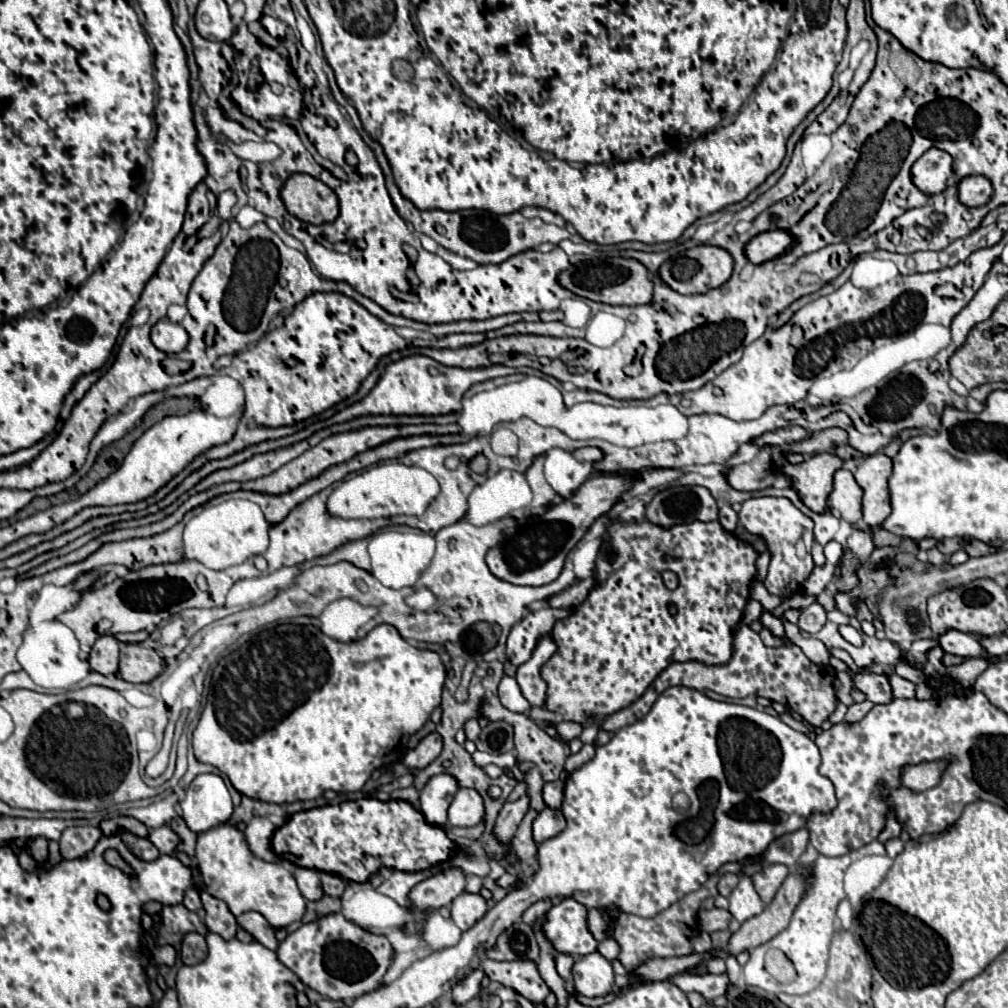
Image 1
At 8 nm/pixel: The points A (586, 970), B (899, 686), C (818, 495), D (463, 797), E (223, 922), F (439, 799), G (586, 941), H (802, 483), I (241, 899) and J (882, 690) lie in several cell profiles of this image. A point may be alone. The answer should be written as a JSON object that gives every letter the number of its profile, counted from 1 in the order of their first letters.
{"A":1,"B":2,"C":3,"D":4,"E":5,"F":6,"G":7,"H":3,"I":8,"J":9}

